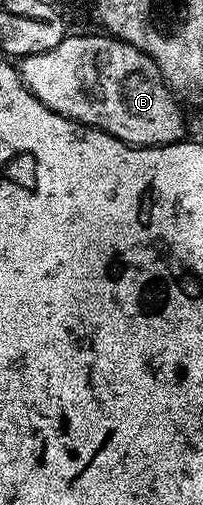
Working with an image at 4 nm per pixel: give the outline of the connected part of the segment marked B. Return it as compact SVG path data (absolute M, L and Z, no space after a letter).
M103 32L98 33L75 34L72 38L71 35L64 36L57 48L18 59L17 69L29 92L53 112L71 118L82 126L103 130L129 146L167 146L180 141L184 137L183 110L154 60L127 42L121 42Z

